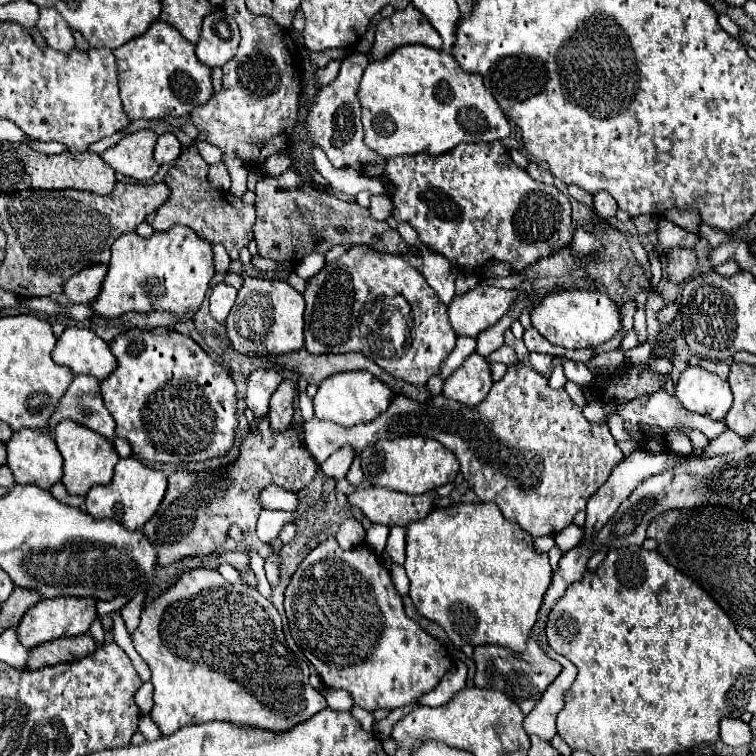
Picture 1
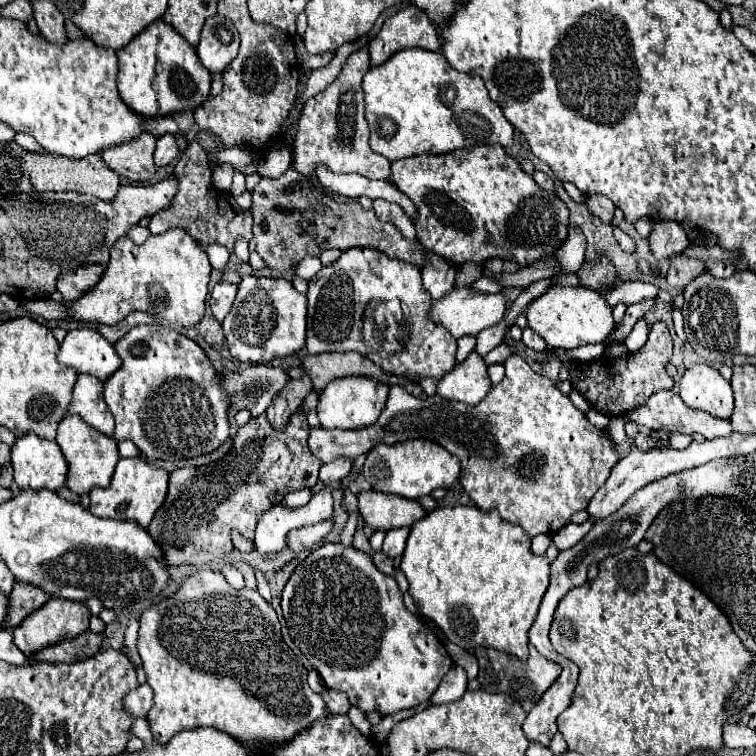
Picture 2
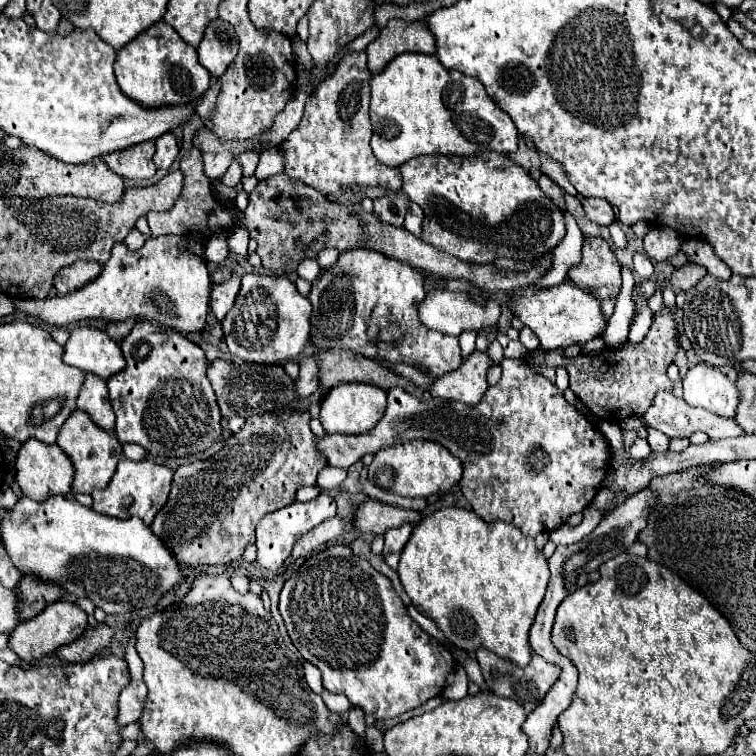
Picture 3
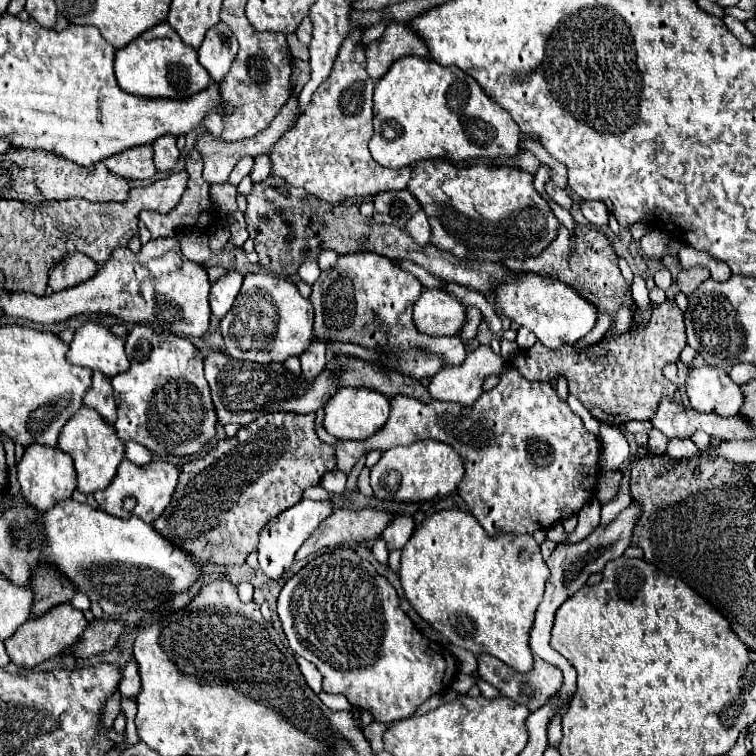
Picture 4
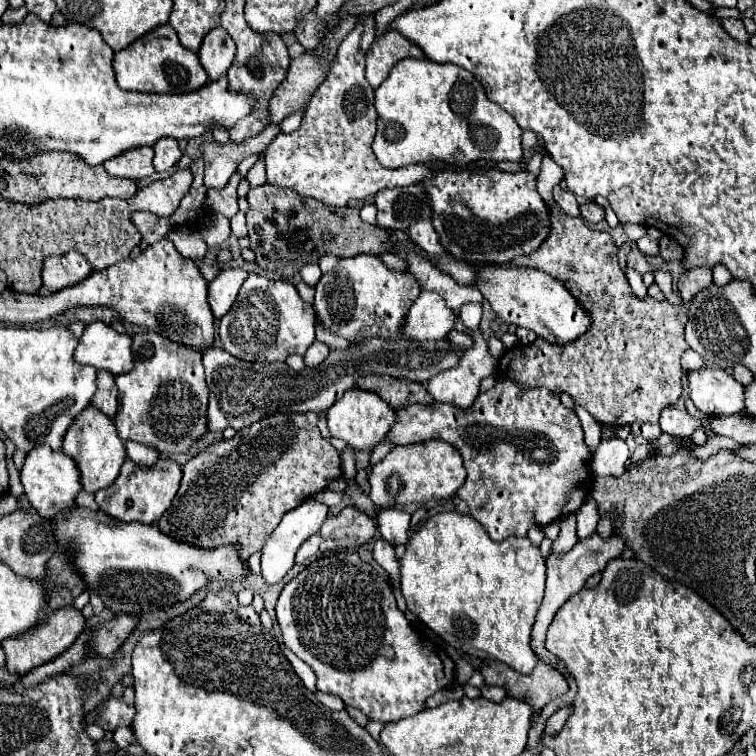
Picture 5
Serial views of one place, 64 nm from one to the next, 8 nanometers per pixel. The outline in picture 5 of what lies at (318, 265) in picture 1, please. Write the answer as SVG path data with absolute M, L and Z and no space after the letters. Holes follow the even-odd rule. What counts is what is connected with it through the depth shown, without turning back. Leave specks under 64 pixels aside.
M306 264L306 266L300 270L300 274L302 274L302 280L304 280L308 286L316 286L316 282L318 282L320 276L322 276L318 264Z

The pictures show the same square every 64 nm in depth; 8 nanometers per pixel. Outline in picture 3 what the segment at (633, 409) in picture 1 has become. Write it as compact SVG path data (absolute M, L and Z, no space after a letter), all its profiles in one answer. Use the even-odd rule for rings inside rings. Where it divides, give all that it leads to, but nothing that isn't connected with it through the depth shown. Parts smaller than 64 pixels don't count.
M658 392L658 396L654 396L654 404L640 416L640 420L646 426L664 432L668 438L674 438L674 436L690 436L690 434L694 434L698 430L704 432L708 438L732 438L732 436L744 434L742 428L738 428L738 424L732 418L716 416L716 414L704 410L704 408L692 408L682 398L674 396L672 392Z

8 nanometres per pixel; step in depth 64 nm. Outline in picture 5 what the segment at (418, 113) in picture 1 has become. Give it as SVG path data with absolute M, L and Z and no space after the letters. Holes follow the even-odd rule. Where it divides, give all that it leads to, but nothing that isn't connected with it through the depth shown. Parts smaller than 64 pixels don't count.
M404 58L400 60L392 72L388 74L388 78L376 88L376 112L378 112L378 130L376 130L376 136L374 136L374 142L372 142L372 152L374 156L378 158L378 162L384 166L384 168L402 168L402 166L408 166L408 164L430 164L430 162L446 162L450 166L466 166L474 160L492 160L492 162L502 162L502 160L508 160L508 162L520 162L522 160L522 146L520 146L520 136L522 136L522 130L520 126L512 120L512 116L498 108L498 104L494 104L486 92L482 90L480 82L464 68L456 66L456 64L438 64L434 60L428 60L428 58Z

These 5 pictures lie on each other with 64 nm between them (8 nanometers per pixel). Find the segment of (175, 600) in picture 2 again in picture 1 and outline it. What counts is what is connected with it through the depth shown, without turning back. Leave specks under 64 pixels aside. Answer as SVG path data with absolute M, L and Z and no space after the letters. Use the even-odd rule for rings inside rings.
M192 570L182 574L174 586L142 608L140 624L134 630L132 642L152 670L154 708L150 716L164 736L186 724L212 720L280 732L326 708L326 698L308 682L306 656L296 644L286 642L282 618L272 602L260 596L256 588L228 584L218 570Z

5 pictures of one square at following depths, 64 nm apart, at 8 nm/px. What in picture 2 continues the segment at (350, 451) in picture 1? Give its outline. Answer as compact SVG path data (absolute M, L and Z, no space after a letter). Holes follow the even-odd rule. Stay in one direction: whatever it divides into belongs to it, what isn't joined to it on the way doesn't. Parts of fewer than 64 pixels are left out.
M336 458L336 460L332 460L332 462L328 462L328 464L324 464L324 466L320 468L320 480L322 480L324 484L336 486L336 484L342 482L342 478L350 472L350 468L352 468L352 462L350 462L350 460L346 460L346 458Z

